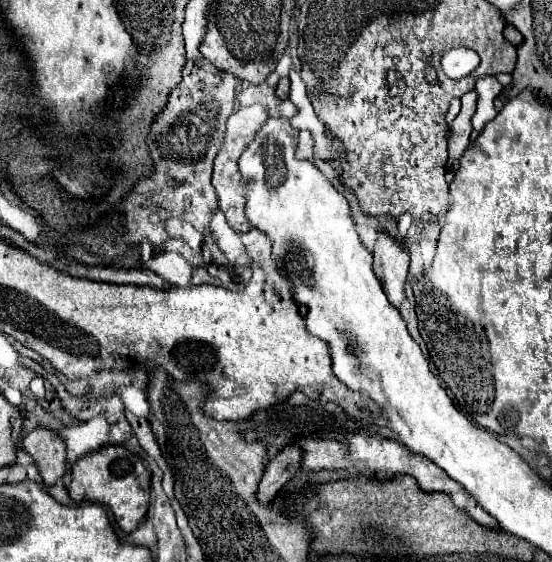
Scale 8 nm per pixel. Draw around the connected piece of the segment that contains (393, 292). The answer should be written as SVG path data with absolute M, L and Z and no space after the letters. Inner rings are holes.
M378 231L376 247L374 247L374 271L380 279L390 303L400 307L404 297L404 283L408 275L408 249L404 243L396 241L384 231Z

